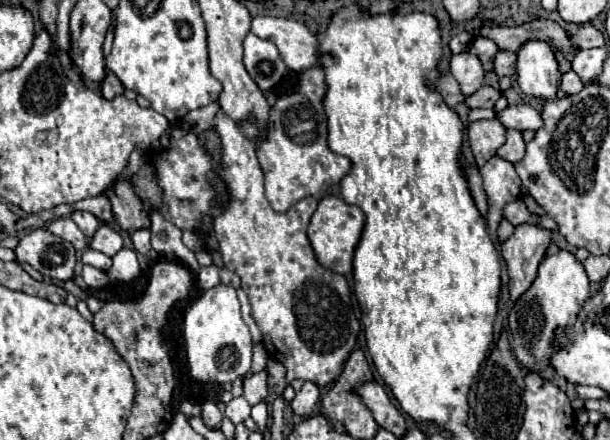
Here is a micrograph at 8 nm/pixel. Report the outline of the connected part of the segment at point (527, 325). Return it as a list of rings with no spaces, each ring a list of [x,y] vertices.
[[[561,249],[557,255],[545,257],[539,265],[539,275],[533,285],[515,301],[509,313],[509,327],[513,335],[513,351],[519,359],[519,365],[537,373],[549,365],[553,331],[557,327],[569,327],[577,319],[583,301],[589,297],[589,277],[583,263],[567,249]]]

